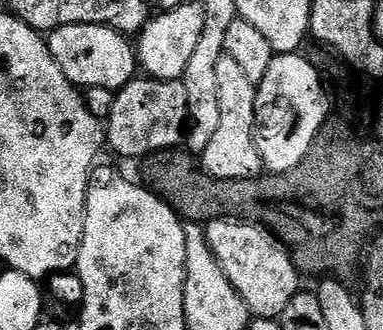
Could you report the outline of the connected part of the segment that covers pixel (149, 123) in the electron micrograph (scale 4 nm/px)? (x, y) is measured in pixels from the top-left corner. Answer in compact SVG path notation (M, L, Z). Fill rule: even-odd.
M136 77L114 92L112 109L105 120L105 139L117 154L139 161L154 151L178 148L185 135L186 123L187 98L183 82Z

